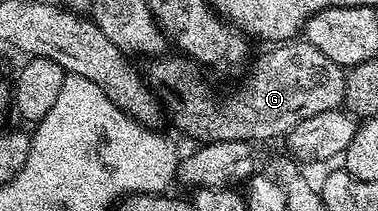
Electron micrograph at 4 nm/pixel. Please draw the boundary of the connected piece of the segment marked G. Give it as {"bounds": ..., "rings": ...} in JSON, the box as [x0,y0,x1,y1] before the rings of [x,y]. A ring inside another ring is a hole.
{"bounds":[147,39,346,143],"rings":[[[294,39],[274,44],[257,62],[248,66],[249,74],[241,81],[238,89],[233,89],[229,97],[216,97],[209,90],[207,82],[201,78],[202,70],[196,61],[184,56],[162,56],[148,62],[147,81],[155,90],[166,118],[173,120],[173,125],[181,133],[186,133],[193,143],[212,141],[273,141],[276,137],[284,138],[299,123],[305,122],[311,115],[319,112],[341,109],[345,99],[346,70],[339,63],[331,63],[323,51],[311,47],[304,39]]]}

